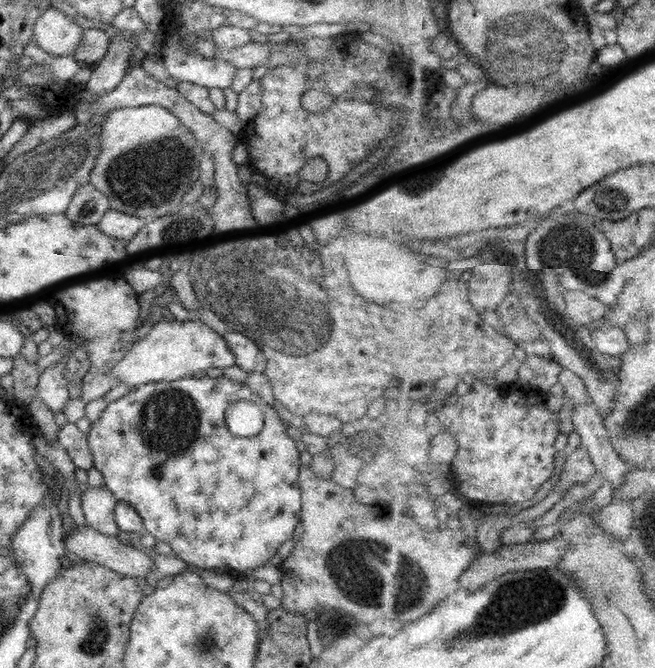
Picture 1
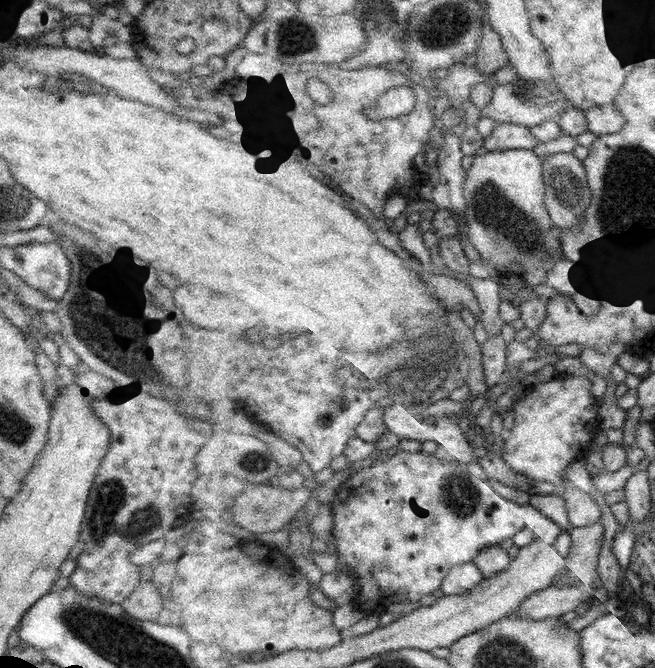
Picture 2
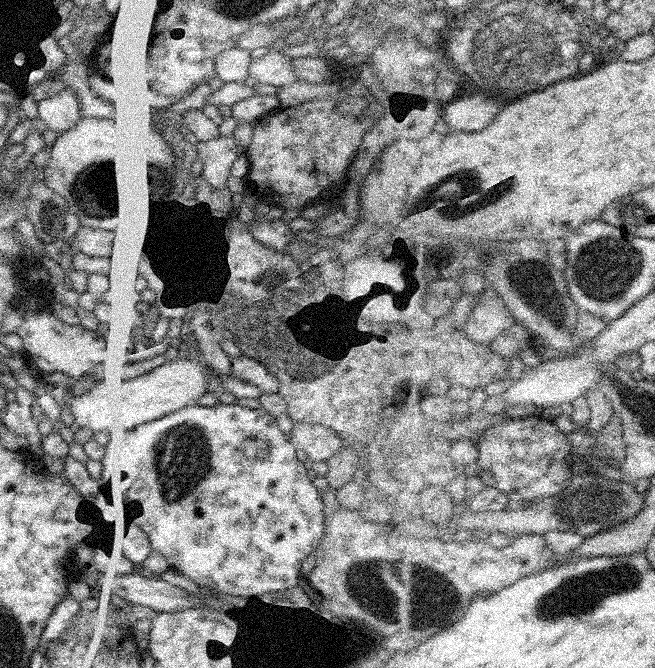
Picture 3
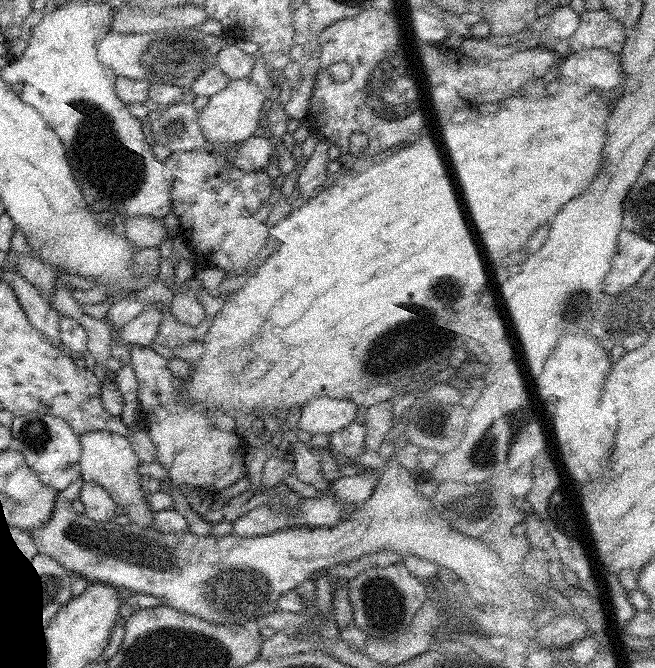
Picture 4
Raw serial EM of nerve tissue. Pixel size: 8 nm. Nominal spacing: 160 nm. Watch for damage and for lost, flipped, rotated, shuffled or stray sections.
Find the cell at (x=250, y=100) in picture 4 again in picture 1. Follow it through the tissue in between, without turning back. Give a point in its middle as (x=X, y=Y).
(x=146, y=162)

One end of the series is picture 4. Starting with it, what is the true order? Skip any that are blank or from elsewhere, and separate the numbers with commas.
4, 2, 1, 3

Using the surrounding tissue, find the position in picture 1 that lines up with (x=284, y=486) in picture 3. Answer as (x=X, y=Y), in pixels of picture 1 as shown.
(x=270, y=462)

